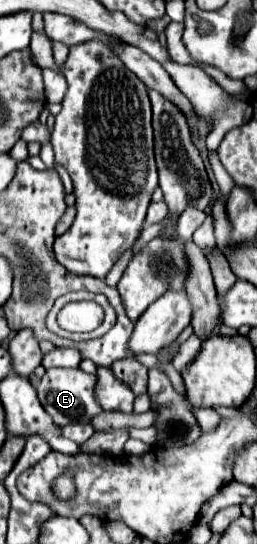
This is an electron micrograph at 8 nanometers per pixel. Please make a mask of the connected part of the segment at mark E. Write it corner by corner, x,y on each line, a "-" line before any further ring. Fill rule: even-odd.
55,367
47,369
41,381
37,383
37,397
43,409
51,415
51,419
59,425
71,423
89,423
95,413
101,413
99,403
95,401
95,375
85,373
81,367

